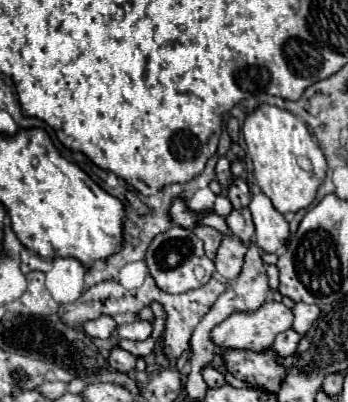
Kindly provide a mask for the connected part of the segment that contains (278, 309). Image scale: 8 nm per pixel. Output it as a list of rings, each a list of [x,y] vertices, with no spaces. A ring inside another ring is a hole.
[[[266,301],[254,313],[234,313],[220,325],[210,331],[210,339],[218,349],[248,349],[248,351],[264,351],[272,347],[278,333],[292,327],[292,311],[278,301]]]

